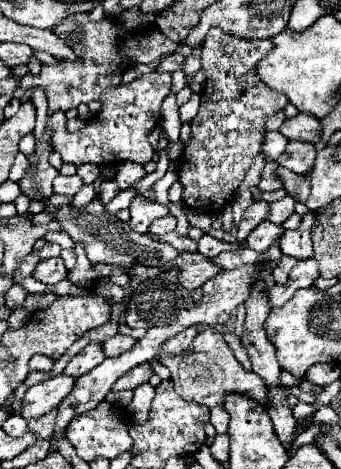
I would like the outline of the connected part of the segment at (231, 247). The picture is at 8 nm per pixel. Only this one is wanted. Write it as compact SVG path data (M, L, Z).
M202 235L202 239L198 241L198 253L202 253L204 257L216 257L222 251L238 251L244 249L242 243L226 243L226 241L218 241L210 235Z

